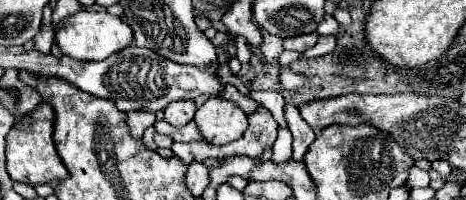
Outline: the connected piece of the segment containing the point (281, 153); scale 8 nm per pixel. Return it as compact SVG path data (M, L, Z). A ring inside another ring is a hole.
M279 128L277 140L273 144L271 162L285 164L289 158L291 158L291 132L289 132L289 128Z

